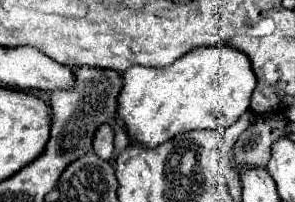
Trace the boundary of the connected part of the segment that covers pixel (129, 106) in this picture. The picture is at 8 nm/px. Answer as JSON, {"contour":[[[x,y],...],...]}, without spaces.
{"contour":[[[200,47],[164,69],[134,65],[122,79],[124,87],[118,93],[116,117],[122,121],[128,137],[148,149],[186,131],[224,131],[248,111],[250,95],[256,87],[256,75],[250,61],[232,47]]]}

